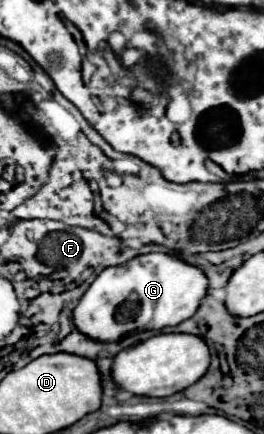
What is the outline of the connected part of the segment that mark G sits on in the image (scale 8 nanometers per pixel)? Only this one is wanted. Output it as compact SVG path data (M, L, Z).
M143 254L133 258L131 262L109 266L95 278L95 282L89 286L89 290L83 294L77 308L73 310L75 326L81 334L87 334L101 342L121 340L133 330L161 330L167 326L177 326L179 322L191 318L197 312L199 304L207 294L207 288L207 276L197 266L191 266L189 262L183 262L169 254Z

